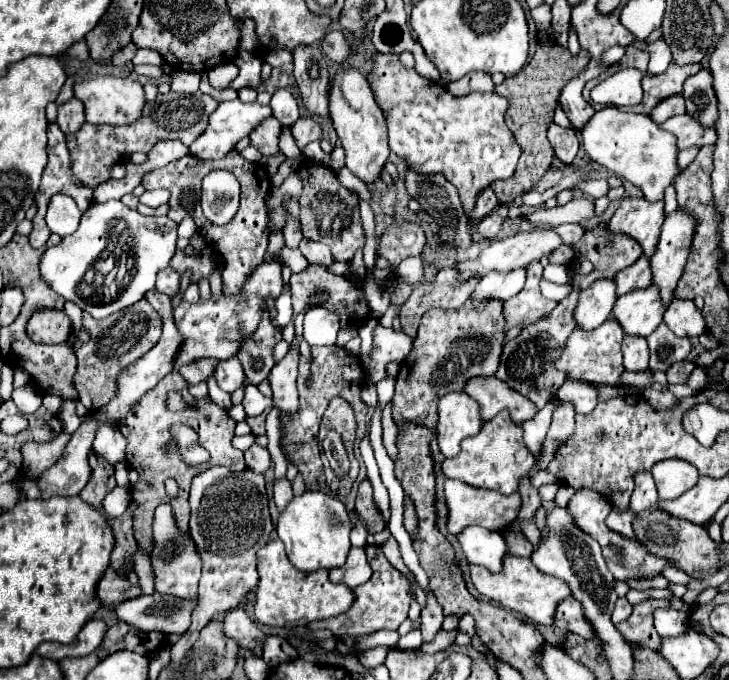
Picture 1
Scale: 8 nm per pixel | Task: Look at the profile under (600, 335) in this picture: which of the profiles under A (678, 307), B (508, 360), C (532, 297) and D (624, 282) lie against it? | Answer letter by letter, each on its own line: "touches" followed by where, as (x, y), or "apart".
A: apart
B: touches (559, 356)
C: apart
D: apart

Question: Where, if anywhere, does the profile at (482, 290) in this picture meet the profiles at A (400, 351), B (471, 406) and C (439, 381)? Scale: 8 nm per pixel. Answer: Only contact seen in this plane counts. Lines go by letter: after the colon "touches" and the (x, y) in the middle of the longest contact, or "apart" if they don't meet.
A: apart
B: apart
C: touches (485, 301)

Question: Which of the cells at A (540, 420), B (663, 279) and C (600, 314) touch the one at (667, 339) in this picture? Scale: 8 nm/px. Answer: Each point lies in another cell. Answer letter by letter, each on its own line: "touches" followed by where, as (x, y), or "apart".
A: apart
B: apart
C: apart

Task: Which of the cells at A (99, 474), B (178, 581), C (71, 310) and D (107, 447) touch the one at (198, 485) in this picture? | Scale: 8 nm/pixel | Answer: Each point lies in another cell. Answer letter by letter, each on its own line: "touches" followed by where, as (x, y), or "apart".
A: apart
B: touches (201, 562)
C: apart
D: apart

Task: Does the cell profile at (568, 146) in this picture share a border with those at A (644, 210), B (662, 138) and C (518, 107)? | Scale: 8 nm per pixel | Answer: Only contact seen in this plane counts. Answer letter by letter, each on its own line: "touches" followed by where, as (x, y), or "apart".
A: apart
B: touches (579, 137)
C: touches (549, 140)

